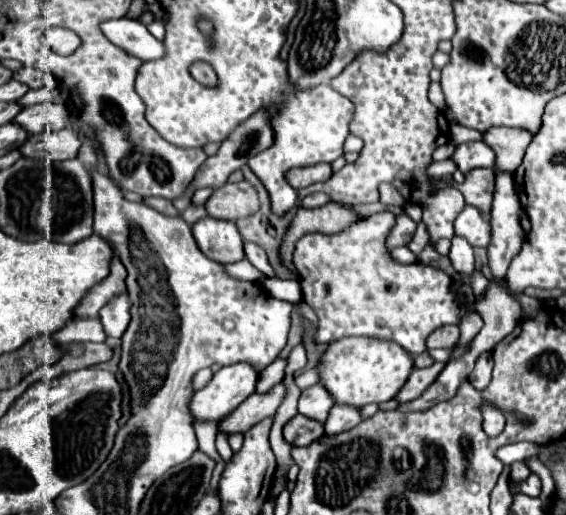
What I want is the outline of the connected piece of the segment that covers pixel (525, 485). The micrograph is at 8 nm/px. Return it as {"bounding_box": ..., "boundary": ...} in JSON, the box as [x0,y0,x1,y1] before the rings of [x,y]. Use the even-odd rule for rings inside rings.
{"bounding_box":[510,473,542,497],"boundary":[[[532,473],[528,479],[520,481],[520,483],[510,483],[510,491],[512,491],[512,493],[524,493],[524,495],[528,495],[528,497],[540,495],[540,489],[542,489],[540,479],[538,479],[538,475],[534,475],[534,473]]]}

